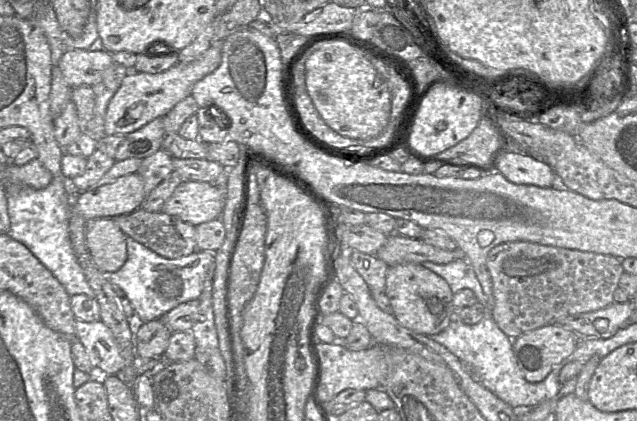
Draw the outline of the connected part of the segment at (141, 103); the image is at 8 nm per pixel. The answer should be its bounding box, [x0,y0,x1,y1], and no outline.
[104,40,223,135]

